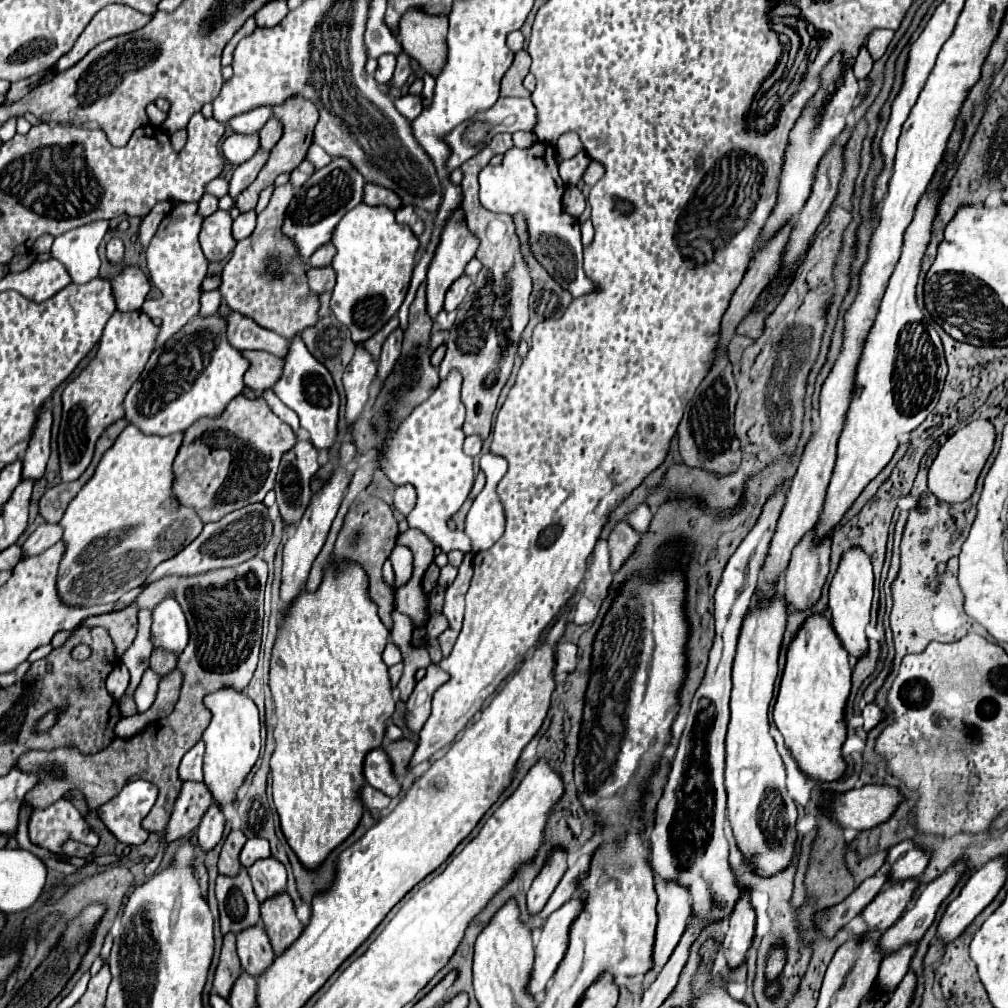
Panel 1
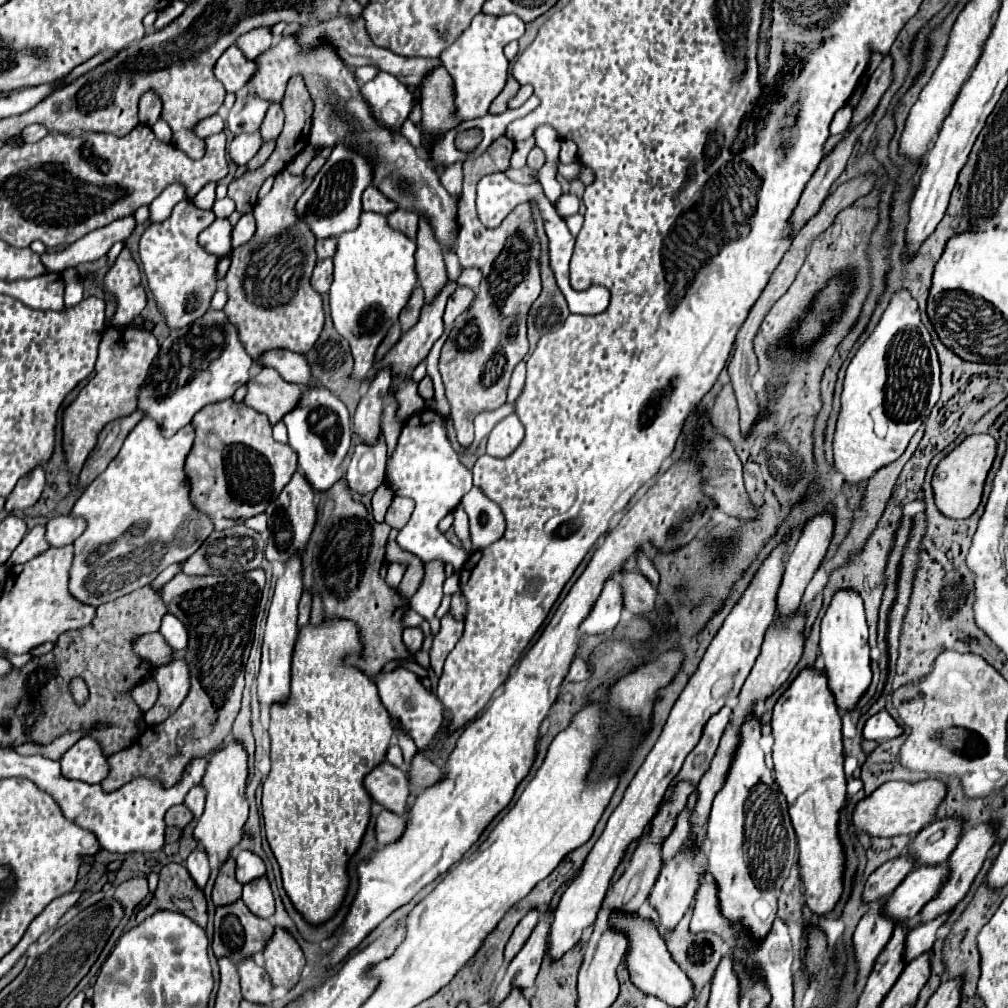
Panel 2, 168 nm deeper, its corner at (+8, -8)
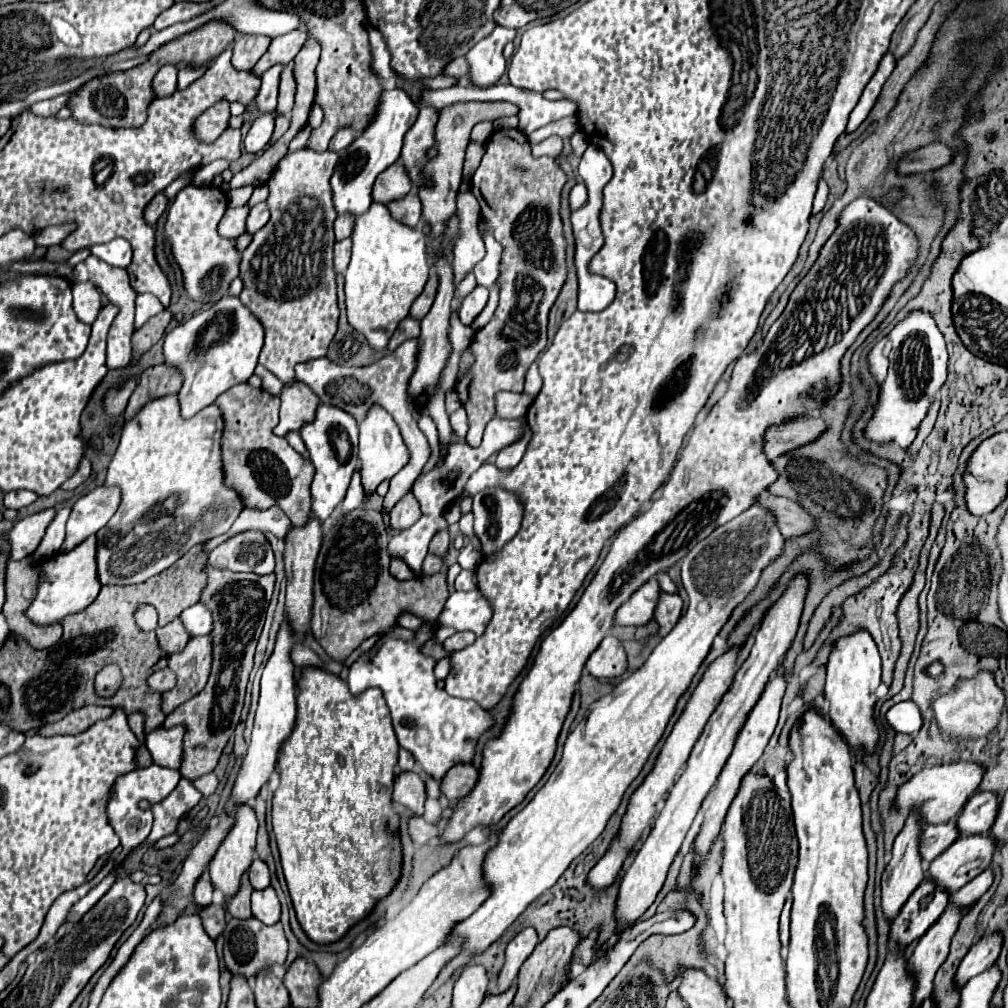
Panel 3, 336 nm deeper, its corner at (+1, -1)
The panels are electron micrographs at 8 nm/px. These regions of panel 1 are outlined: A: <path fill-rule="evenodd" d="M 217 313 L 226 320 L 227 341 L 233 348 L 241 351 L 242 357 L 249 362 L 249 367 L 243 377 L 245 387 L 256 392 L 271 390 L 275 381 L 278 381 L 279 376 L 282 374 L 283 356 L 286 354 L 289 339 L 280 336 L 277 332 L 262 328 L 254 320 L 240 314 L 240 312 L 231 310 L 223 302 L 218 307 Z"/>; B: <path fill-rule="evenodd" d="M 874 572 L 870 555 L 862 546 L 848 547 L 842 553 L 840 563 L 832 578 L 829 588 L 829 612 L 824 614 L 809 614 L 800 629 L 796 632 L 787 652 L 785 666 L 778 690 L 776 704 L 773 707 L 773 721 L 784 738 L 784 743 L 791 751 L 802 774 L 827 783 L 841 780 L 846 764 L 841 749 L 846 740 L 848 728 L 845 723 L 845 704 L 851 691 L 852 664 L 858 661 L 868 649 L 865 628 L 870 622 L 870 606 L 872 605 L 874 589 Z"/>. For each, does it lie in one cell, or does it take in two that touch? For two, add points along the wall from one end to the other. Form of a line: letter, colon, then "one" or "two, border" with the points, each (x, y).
A: two, border (241, 351), (245, 349), (258, 349), (282, 358)
B: two, border (828, 614), (833, 630), (850, 659)

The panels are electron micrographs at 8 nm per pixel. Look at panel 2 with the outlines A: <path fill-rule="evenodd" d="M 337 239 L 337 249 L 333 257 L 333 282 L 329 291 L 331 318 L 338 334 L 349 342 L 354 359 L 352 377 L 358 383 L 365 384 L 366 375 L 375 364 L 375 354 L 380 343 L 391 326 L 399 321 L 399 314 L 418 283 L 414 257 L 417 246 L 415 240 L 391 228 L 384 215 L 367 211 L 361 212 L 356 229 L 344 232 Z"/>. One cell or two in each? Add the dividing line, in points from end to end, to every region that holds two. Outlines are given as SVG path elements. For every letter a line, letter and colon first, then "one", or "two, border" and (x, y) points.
A: one

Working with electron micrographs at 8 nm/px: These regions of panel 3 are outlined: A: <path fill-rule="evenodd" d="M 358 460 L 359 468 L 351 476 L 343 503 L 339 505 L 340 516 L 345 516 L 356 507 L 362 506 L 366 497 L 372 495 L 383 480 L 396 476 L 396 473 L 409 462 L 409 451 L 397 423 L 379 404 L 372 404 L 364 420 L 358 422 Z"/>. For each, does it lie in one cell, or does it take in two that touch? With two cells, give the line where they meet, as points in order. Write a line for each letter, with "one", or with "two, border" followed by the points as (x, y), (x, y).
A: two, border (359, 467), (361, 486), (366, 496)

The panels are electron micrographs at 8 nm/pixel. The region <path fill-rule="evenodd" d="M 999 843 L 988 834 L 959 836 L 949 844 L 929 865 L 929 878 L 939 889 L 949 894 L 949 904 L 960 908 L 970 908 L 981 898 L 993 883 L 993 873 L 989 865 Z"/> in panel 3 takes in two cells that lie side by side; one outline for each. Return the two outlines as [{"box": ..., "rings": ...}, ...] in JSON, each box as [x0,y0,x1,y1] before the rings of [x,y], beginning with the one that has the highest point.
[{"box":[929,834,999,894],"rings":[[[970,834],[959,836],[957,841],[949,844],[945,851],[941,852],[929,865],[929,878],[939,889],[951,894],[964,888],[976,875],[990,868],[992,857],[999,848],[999,843],[988,834]]]},{"box":[949,868,993,908],"rings":[[[990,868],[976,875],[964,888],[949,894],[949,904],[960,908],[970,908],[981,898],[993,883],[993,873]]]}]

